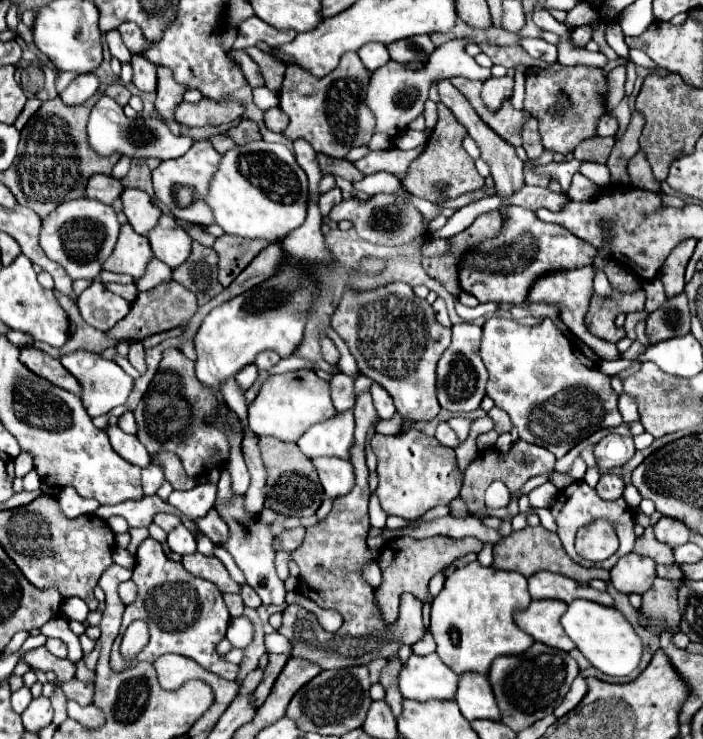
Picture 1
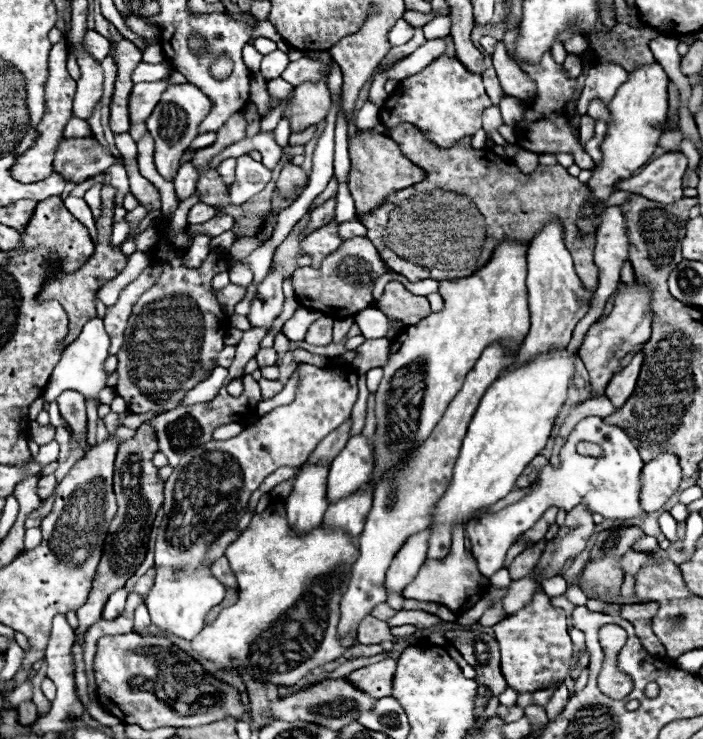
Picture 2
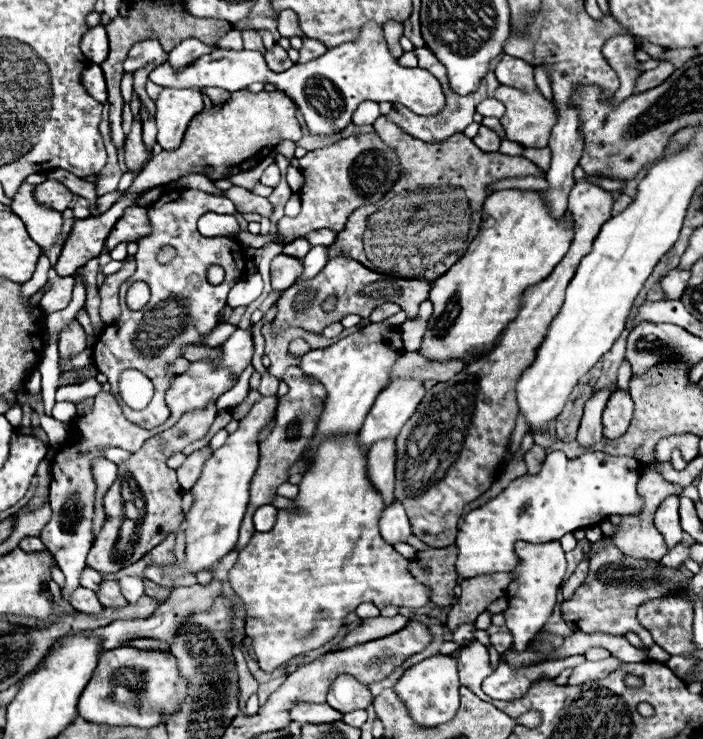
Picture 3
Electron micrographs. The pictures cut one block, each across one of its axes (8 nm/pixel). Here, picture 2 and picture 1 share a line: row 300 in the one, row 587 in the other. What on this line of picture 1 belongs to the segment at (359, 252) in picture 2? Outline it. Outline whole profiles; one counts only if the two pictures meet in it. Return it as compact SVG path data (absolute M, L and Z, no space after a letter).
M370 392L362 394L356 400L354 416L356 416L356 434L354 434L350 462L354 466L356 486L348 494L338 496L334 500L334 508L328 514L328 518L308 528L302 546L292 552L292 560L300 566L298 592L314 600L320 608L340 612L344 618L344 624L334 634L324 632L312 612L304 610L302 606L292 604L284 610L282 626L278 628L278 632L286 636L292 644L290 656L314 662L322 670L340 670L340 668L360 666L360 664L368 664L370 660L378 656L390 658L392 654L400 650L402 644L412 646L416 640L424 636L422 602L412 594L404 594L400 598L400 618L396 626L392 626L390 632L384 630L384 624L380 622L380 612L376 610L376 602L374 602L374 588L370 588L360 574L360 568L364 566L364 562L372 560L370 548L366 544L366 536L370 530L370 520L368 520L370 490L368 490L368 466L364 460L366 430L370 428L376 416Z

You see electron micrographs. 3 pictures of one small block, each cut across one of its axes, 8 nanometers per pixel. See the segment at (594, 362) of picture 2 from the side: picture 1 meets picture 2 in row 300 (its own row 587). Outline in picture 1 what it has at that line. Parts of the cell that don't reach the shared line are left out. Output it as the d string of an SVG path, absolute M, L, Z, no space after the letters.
M630 552L624 558L620 558L618 564L610 570L612 584L622 594L644 594L656 578L654 568L654 560Z

